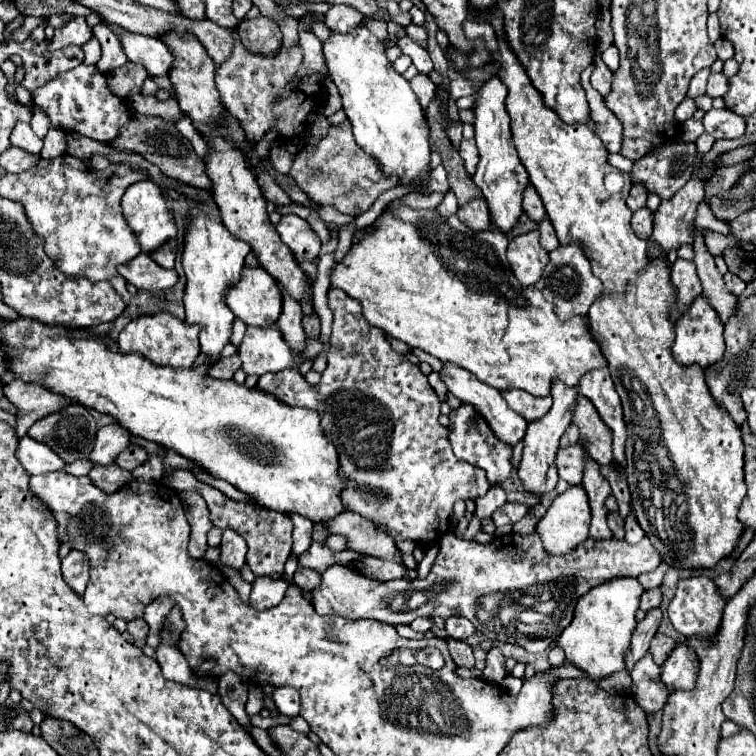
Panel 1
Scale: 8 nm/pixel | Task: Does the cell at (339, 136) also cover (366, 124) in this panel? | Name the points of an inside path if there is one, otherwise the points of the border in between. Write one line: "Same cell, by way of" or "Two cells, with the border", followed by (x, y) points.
Two cells, with the border (347, 120), (350, 122), (350, 125), (352, 126), (352, 133), (355, 142), (367, 154), (370, 154), (371, 158), (375, 159), (375, 162), (378, 163)

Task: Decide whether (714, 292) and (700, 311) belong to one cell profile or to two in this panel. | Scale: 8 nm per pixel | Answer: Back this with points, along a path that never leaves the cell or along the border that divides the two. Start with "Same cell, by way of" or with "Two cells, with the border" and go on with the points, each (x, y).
Two cells, with the border (702, 294), (707, 299), (710, 307), (713, 307), (714, 311), (716, 311), (720, 321), (725, 324)

